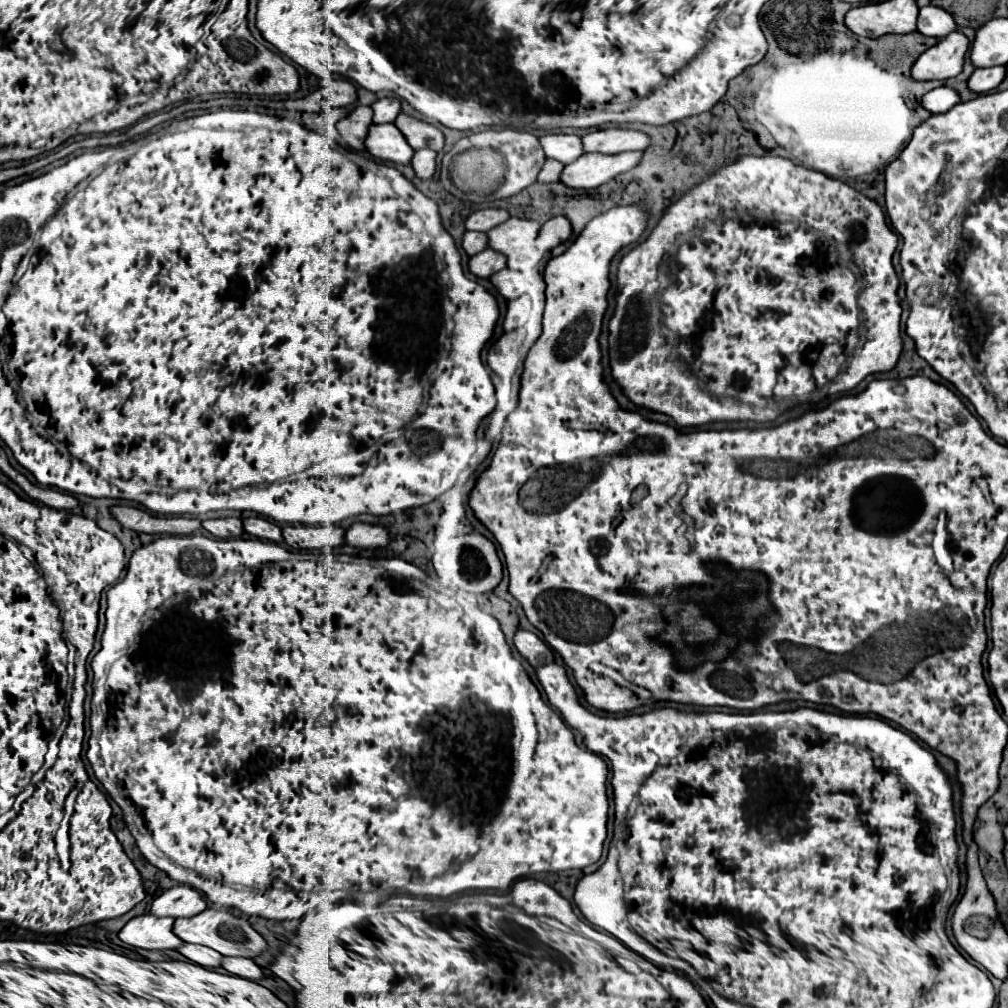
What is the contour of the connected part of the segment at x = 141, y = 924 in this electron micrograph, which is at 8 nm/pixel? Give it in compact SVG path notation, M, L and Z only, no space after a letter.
M143 914L129 920L119 932L119 938L135 948L177 950L183 940L173 934L173 922L173 918L157 918L151 914Z

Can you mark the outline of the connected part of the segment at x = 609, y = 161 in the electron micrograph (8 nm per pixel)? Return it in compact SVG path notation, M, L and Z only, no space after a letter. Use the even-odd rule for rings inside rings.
M625 152L625 154L583 154L575 162L563 168L559 182L567 188L597 188L615 176L631 170L639 164L643 152Z

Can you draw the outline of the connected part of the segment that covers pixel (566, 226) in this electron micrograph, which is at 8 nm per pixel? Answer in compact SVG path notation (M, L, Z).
M555 216L541 226L541 232L539 232L539 238L535 240L535 246L537 248L543 246L545 250L551 250L551 248L567 242L569 236L571 236L569 220L565 216Z

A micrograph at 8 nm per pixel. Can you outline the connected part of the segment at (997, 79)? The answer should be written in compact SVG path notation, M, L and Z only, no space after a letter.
M1003 66L975 70L969 78L969 90L975 92L975 94L987 94L989 90L995 90L1001 84L1003 78L1005 78L1005 68Z

